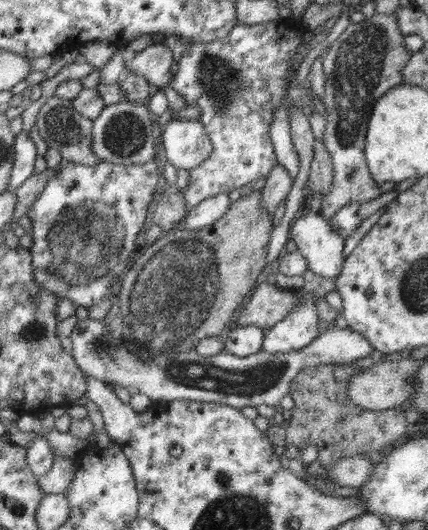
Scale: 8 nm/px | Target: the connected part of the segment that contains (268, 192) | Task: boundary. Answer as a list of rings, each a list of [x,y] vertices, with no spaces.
[[[276,162],[271,172],[259,184],[262,191],[262,206],[269,212],[274,213],[279,204],[286,200],[291,186],[291,176],[283,165]]]

